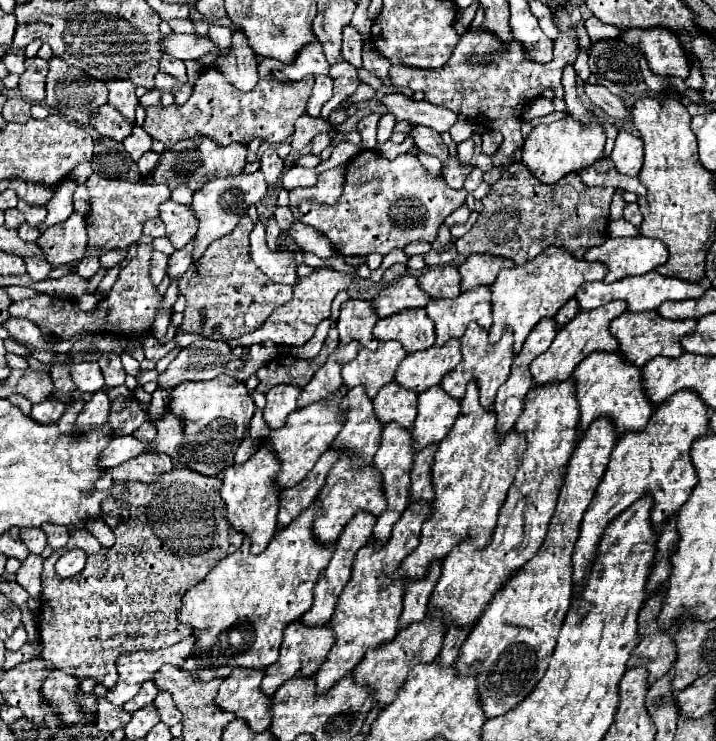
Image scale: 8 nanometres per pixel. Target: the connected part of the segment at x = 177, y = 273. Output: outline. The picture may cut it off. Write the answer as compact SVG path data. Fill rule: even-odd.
M194 239L188 243L188 245L184 245L184 249L178 249L178 251L174 251L174 255L170 257L170 267L168 267L168 275L170 275L170 279L176 279L176 277L182 277L184 275L184 271L190 267L190 263L192 263L192 251L194 251Z

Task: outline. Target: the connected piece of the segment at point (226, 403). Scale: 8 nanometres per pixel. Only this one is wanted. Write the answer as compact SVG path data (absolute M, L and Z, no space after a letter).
M220 374L212 381L184 381L176 389L170 391L168 399L170 399L168 401L170 411L174 411L176 417L184 419L186 439L182 443L182 461L190 469L194 469L202 475L210 475L210 477L220 475L226 467L230 467L234 463L234 453L236 453L240 441L248 435L248 423L254 415L254 401L252 401L246 385L232 379L229 375Z

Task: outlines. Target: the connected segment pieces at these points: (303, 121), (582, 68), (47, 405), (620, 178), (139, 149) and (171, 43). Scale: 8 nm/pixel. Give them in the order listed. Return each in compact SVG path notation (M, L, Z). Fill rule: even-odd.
M302 115L298 121L296 121L296 131L292 135L292 141L290 145L294 149L304 149L312 137L316 137L318 133L328 133L330 131L330 125L326 119L320 119L320 117L308 117L308 115Z
M580 51L575 63L573 64L576 75L578 75L578 77L583 81L588 81L588 77L591 75L588 59L588 53L586 51Z
M48 399L48 401L42 401L40 405L34 405L32 407L32 419L40 421L40 423L52 423L52 421L58 421L64 413L66 405L62 401L56 401L56 399Z
M608 157L598 159L588 169L580 169L578 175L590 187L594 187L594 185L598 185L598 187L610 185L610 187L620 187L620 189L632 191L636 195L646 195L646 187L638 181L638 177L628 177L628 175L618 173L614 163Z
M134 125L132 135L128 135L128 137L124 139L124 147L126 147L126 151L130 153L130 157L132 157L134 161L138 161L146 151L150 151L152 141L154 141L154 139L148 137L148 133L146 133L140 125Z
M170 33L160 39L162 53L168 53L176 59L198 59L206 53L218 53L218 47L208 39L200 35L180 35Z

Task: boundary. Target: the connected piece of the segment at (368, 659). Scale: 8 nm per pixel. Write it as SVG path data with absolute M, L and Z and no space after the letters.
M426 617L422 621L410 623L402 627L396 637L384 645L378 645L378 649L370 649L364 657L364 661L356 667L356 681L362 685L372 685L376 689L376 699L380 705L388 705L396 699L396 693L400 691L400 685L404 685L404 677L408 677L412 665L424 661L430 663L438 657L442 649L446 629L440 629L440 621L432 621L432 617Z

